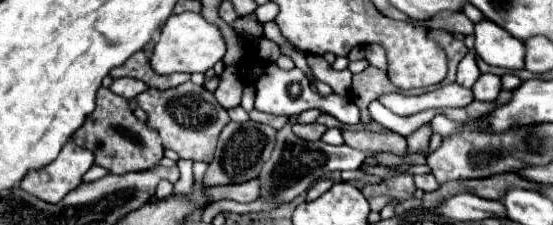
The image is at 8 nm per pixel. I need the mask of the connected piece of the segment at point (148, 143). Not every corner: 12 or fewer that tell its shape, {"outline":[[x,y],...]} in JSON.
{"outline":[[98,90],[72,142],[112,174],[154,168],[158,132]]}

